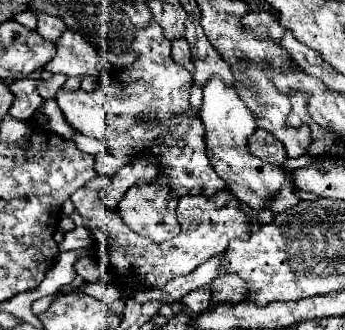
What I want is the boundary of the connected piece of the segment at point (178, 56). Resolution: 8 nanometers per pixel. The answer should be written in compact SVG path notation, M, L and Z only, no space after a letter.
M178 38L178 40L172 40L172 60L176 64L180 64L182 68L186 68L188 72L194 74L194 64L192 64L192 56L190 56L190 50L188 50L188 44L184 38Z

